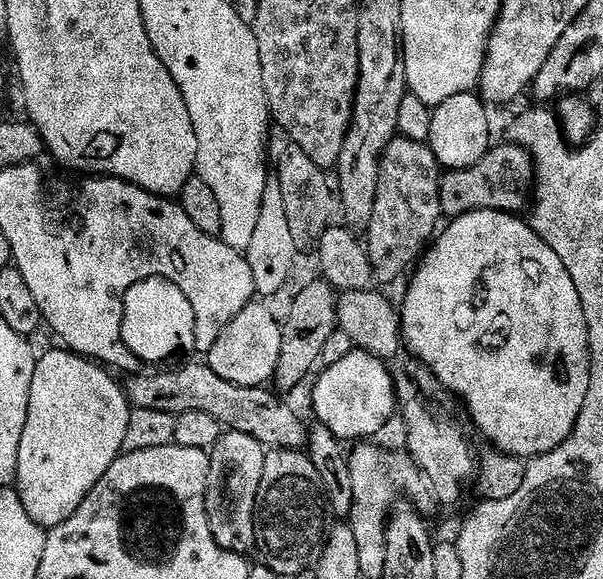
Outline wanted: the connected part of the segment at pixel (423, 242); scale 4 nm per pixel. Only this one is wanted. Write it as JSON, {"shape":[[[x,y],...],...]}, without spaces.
{"shape":[[[397,136],[379,161],[377,208],[373,208],[373,220],[365,231],[365,245],[380,283],[395,282],[403,273],[406,275],[436,237],[441,226],[439,218],[444,217],[439,195],[440,177],[439,161],[426,142]]]}

